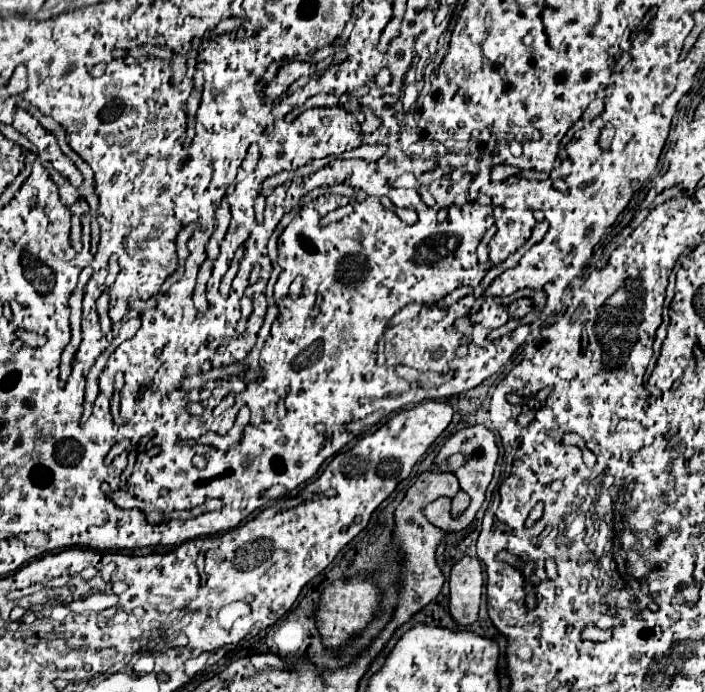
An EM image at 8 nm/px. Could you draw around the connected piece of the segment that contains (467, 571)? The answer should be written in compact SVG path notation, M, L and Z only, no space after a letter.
M461 558L449 576L449 610L459 624L471 624L479 612L481 600L481 562L477 558Z

